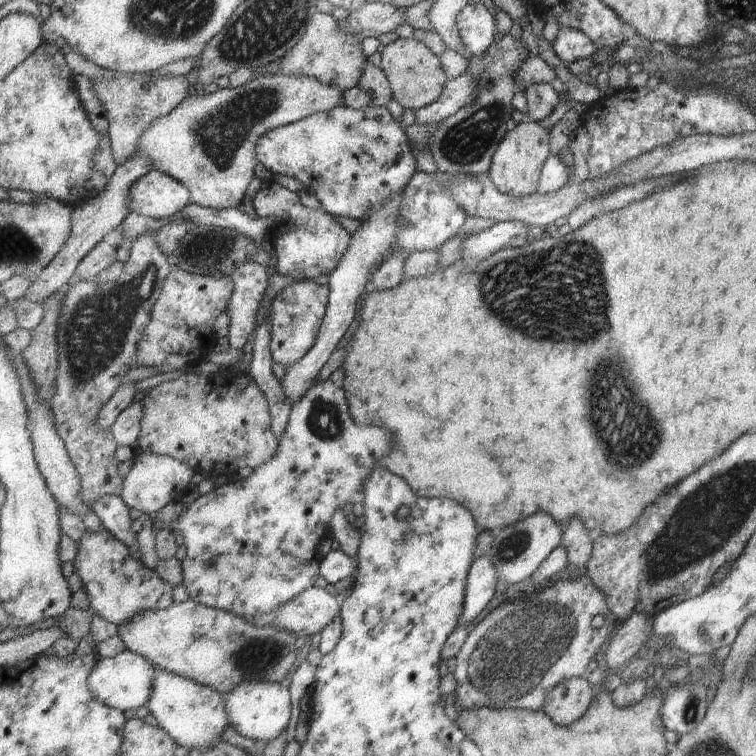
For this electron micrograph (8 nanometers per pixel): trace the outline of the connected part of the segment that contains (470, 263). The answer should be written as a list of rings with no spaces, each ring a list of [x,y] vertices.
[[[503,221],[468,236],[460,260],[466,264],[468,269],[474,271],[481,261],[503,249],[505,244],[512,241],[521,243],[519,238],[525,238],[529,234],[530,227],[531,225],[522,221]]]

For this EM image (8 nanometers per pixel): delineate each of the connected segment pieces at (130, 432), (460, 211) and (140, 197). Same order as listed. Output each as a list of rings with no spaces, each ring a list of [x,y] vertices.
[[[141,397],[126,408],[112,426],[112,433],[118,442],[118,446],[129,446],[136,448],[138,438],[142,429],[144,417],[144,404]]]
[[[438,170],[435,173],[417,171],[404,192],[402,205],[402,225],[398,241],[388,258],[397,251],[408,255],[417,251],[435,250],[459,234],[465,220],[471,220],[467,211],[458,205],[452,195],[452,178],[450,173]]]
[[[153,169],[132,184],[128,207],[131,213],[164,219],[175,216],[191,202],[188,187],[170,174]]]

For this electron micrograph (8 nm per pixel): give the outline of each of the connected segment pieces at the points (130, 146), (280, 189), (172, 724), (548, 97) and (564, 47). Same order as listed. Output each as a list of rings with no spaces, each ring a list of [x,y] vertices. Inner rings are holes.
[[[73,50],[67,54],[67,60],[75,76],[83,75],[94,84],[99,98],[109,113],[108,136],[118,165],[137,156],[140,138],[156,118],[168,115],[193,94],[193,88],[185,76],[158,78],[151,81],[146,87],[146,81],[150,80],[149,75],[114,73],[114,71],[87,60],[87,57]]]
[[[265,180],[265,184],[259,188],[257,196],[255,196],[255,208],[261,216],[268,216],[273,218],[276,223],[276,229],[274,230],[274,251],[277,254],[277,270],[281,275],[292,276],[293,280],[298,279],[311,279],[319,278],[323,274],[333,274],[333,271],[340,265],[344,254],[347,252],[349,243],[352,236],[347,233],[347,230],[329,216],[328,211],[322,208],[311,209],[303,206],[301,200],[299,200],[299,194],[285,188],[274,180]]]
[[[156,668],[149,709],[163,727],[181,746],[204,747],[220,741],[221,734],[231,725],[226,711],[224,695],[213,687],[203,685],[193,679]]]
[[[550,83],[532,84],[524,90],[527,100],[527,116],[530,120],[543,122],[547,120],[555,106],[559,104],[559,93],[553,90]]]
[[[571,27],[560,29],[552,46],[557,56],[567,64],[591,58],[599,52],[587,34]]]

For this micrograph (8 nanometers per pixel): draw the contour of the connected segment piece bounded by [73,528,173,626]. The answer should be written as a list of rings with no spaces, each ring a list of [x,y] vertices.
[[[86,528],[86,533],[77,542],[77,554],[73,564],[82,581],[81,588],[89,595],[95,612],[117,626],[138,612],[164,609],[173,604],[173,598],[171,598],[172,586],[163,582],[155,570],[145,567],[141,561],[128,554],[122,546],[122,540],[118,539],[108,529],[97,532]]]

